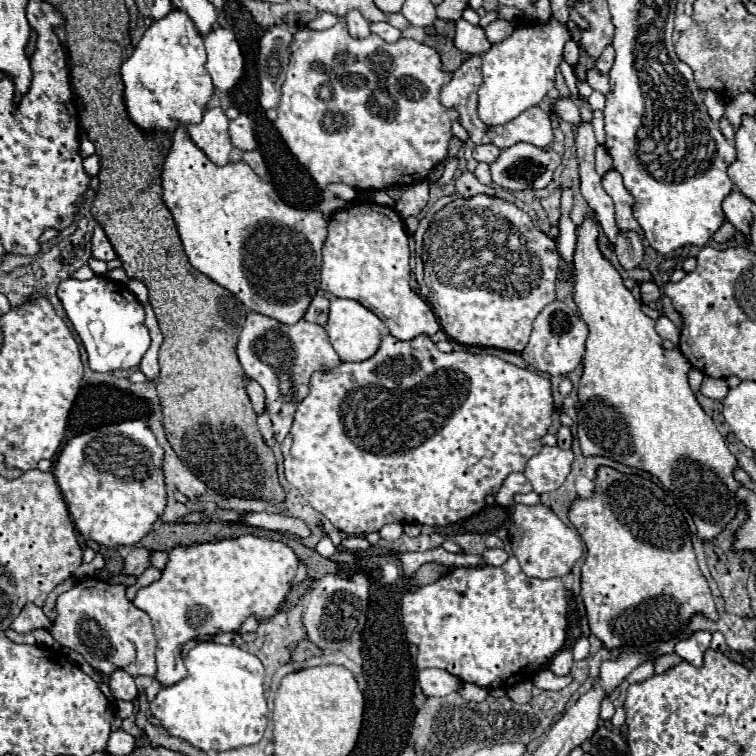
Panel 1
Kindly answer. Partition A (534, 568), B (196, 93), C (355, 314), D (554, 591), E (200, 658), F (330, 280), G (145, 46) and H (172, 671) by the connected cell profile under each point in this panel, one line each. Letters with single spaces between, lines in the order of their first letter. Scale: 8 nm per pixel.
A
B G
C
D
E
F
H

